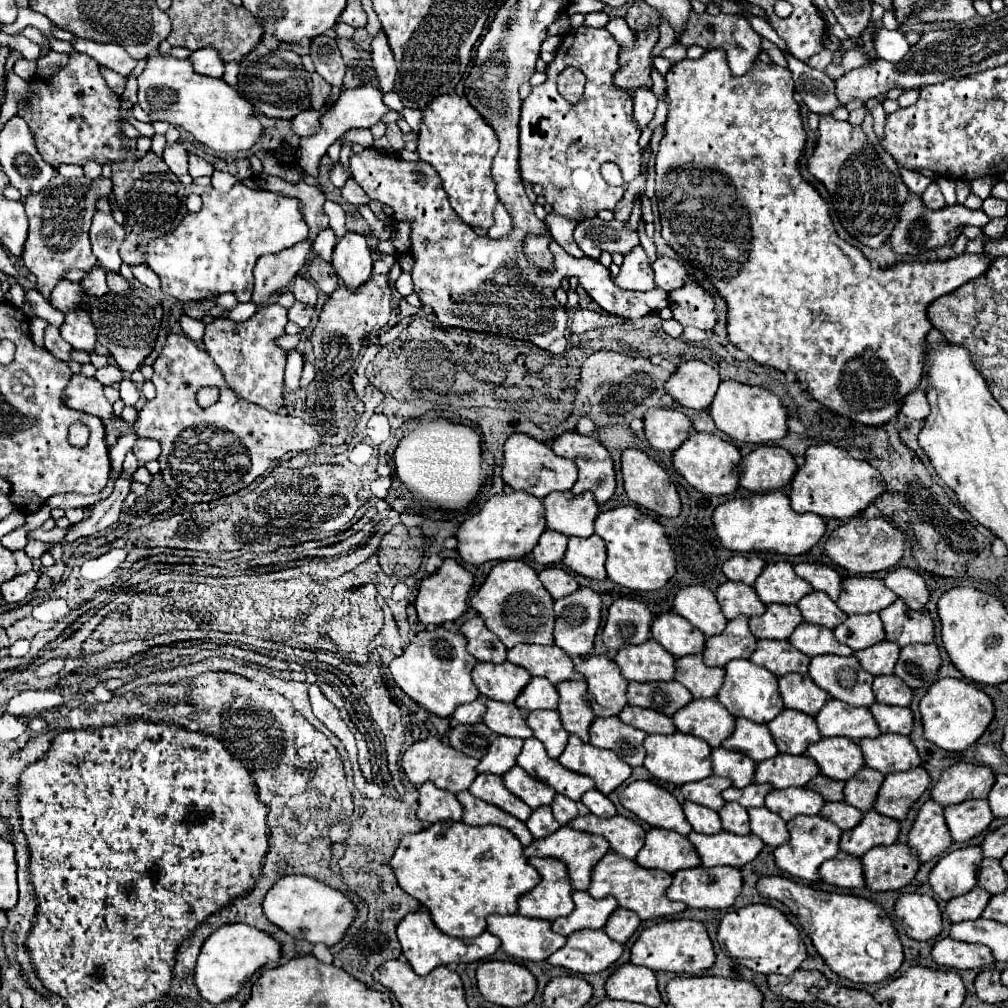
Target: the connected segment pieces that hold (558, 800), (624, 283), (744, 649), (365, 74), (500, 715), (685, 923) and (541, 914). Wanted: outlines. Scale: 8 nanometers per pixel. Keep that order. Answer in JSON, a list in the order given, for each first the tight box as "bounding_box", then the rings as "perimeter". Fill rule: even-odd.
[{"bounding_box":[551,794,589,824],"perimeter":[[[561,794],[555,796],[555,800],[551,802],[551,808],[553,808],[555,820],[557,820],[559,824],[569,824],[573,818],[585,816],[585,814],[589,812],[583,804],[579,806],[577,802],[573,802],[573,800],[569,800],[567,796],[561,796]]]},{"bounding_box":[615,246,653,290],"perimeter":[[[641,246],[625,254],[625,260],[621,264],[621,272],[615,276],[615,284],[625,290],[653,290],[653,270],[647,260],[647,254]]]},{"bounding_box":[703,616,757,666],"perimeter":[[[737,616],[731,620],[719,636],[711,636],[705,642],[703,662],[707,666],[725,666],[735,658],[751,658],[755,652],[757,638],[749,630],[749,618]]]},{"bounding_box":[335,38,375,88],"perimeter":[[[335,38],[335,42],[337,42],[341,56],[345,60],[345,66],[347,66],[343,86],[345,88],[357,88],[361,84],[373,82],[375,70],[371,66],[371,56],[365,54],[363,48],[359,44],[355,44],[351,38]]]},{"bounding_box":[483,700,533,740],"perimeter":[[[485,700],[485,704],[487,704],[487,714],[483,722],[493,732],[509,736],[509,738],[523,738],[523,740],[533,736],[533,730],[525,724],[515,704],[497,702],[497,700]]]},{"bounding_box":[631,920,715,974],"perimeter":[[[669,920],[649,926],[641,932],[637,942],[631,948],[631,962],[637,966],[647,966],[653,972],[685,972],[685,974],[701,974],[715,964],[715,950],[707,928],[695,920]]]},{"bounding_box":[519,858,573,920],"perimeter":[[[529,858],[527,860],[539,874],[541,882],[519,900],[519,914],[543,920],[557,920],[573,912],[573,888],[567,866],[557,858]]]}]

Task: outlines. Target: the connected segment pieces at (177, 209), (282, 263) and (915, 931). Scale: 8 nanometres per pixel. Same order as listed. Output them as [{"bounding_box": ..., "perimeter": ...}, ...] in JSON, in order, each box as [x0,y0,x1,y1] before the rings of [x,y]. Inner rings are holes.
[{"bounding_box":[113,134,185,264],"perimeter":[[[123,134],[121,138],[128,143],[129,154],[127,154],[127,162],[115,164],[113,166],[113,194],[115,200],[121,208],[121,212],[125,214],[125,238],[121,242],[119,254],[121,260],[127,264],[143,264],[145,262],[145,248],[147,242],[169,234],[179,222],[181,222],[181,210],[183,210],[183,202],[185,202],[185,186],[181,186],[181,182],[177,180],[177,176],[171,174],[171,170],[167,168],[167,164],[153,152],[147,152],[143,158],[136,157],[136,139],[129,139]]]},{"bounding_box":[251,240,311,306],"perimeter":[[[305,240],[279,254],[267,254],[259,258],[253,270],[255,290],[251,300],[257,306],[263,306],[267,298],[283,292],[283,288],[297,276],[301,266],[305,266],[309,254],[311,254],[311,242]]]},{"bounding_box":[895,894,941,940],"perimeter":[[[903,894],[895,906],[897,918],[903,922],[905,934],[913,940],[931,940],[941,930],[941,910],[931,896]]]}]

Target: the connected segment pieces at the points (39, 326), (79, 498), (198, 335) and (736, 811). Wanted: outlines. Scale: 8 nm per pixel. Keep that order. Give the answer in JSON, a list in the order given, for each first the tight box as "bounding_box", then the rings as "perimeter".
[{"bounding_box":[31,318,47,346],"perimeter":[[[33,318],[31,320],[31,338],[33,338],[33,342],[37,344],[37,346],[41,346],[43,344],[43,332],[45,332],[45,328],[47,328],[47,320],[43,320],[43,318]]]},{"bounding_box":[45,494,99,508],"perimeter":[[[57,494],[53,498],[49,498],[45,504],[49,508],[91,508],[95,502],[99,500],[99,496],[83,496],[83,494]]]},{"bounding_box":[181,316,205,342],"perimeter":[[[181,316],[181,328],[183,332],[195,340],[195,342],[201,342],[203,340],[203,334],[205,334],[205,324],[201,320],[193,320],[189,316]]]},{"bounding_box":[719,802,749,834],"perimeter":[[[727,802],[723,810],[719,810],[723,830],[731,834],[749,834],[749,816],[747,810],[737,802]]]}]

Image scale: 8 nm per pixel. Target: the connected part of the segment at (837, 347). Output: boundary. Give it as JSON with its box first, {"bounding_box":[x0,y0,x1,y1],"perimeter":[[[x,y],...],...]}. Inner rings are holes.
{"bounding_box":[655,48,989,426],"perimeter":[[[715,48],[715,50],[707,50],[697,60],[685,58],[673,64],[671,70],[665,74],[665,82],[667,82],[667,96],[669,96],[669,114],[665,122],[665,136],[659,144],[659,152],[655,158],[657,202],[659,202],[659,214],[661,214],[661,226],[663,226],[661,230],[663,240],[677,254],[683,256],[683,264],[691,264],[693,268],[701,270],[715,284],[719,294],[727,300],[727,306],[729,306],[727,332],[729,332],[729,340],[739,350],[751,356],[757,364],[769,364],[781,372],[795,372],[797,380],[807,384],[809,394],[815,400],[819,400],[823,406],[831,408],[833,412],[841,416],[849,416],[851,420],[857,420],[867,426],[887,424],[901,410],[903,398],[909,392],[913,392],[921,382],[923,366],[925,366],[925,336],[931,330],[931,322],[927,320],[927,306],[935,298],[947,292],[953,292],[959,286],[979,278],[989,268],[989,258],[985,254],[961,254],[945,262],[901,262],[883,270],[883,268],[873,268],[871,262],[863,258],[861,250],[841,240],[829,218],[827,202],[799,174],[797,160],[801,156],[801,150],[805,148],[805,128],[801,124],[799,104],[793,98],[795,90],[793,90],[793,78],[789,70],[771,62],[765,64],[757,60],[745,76],[733,78],[727,66],[725,50]]]}

